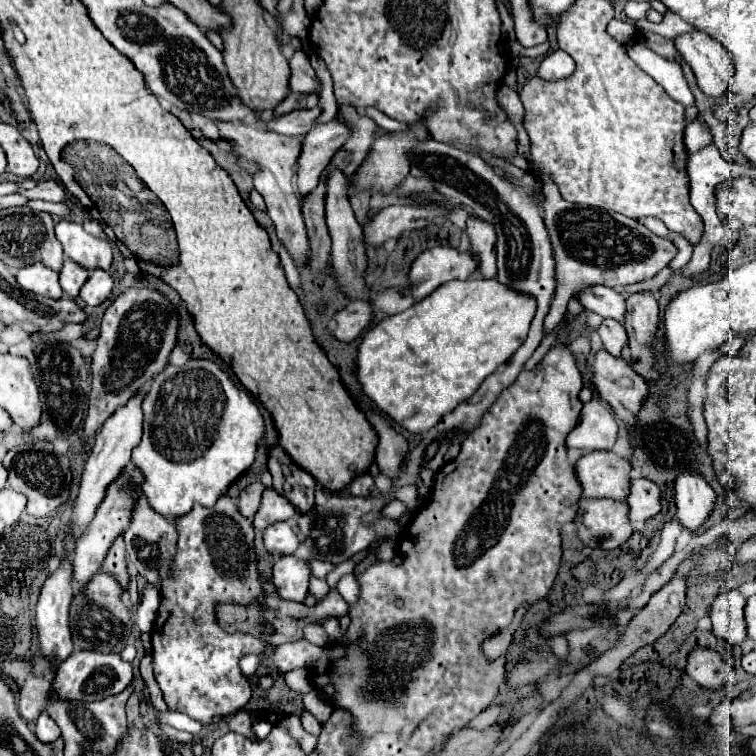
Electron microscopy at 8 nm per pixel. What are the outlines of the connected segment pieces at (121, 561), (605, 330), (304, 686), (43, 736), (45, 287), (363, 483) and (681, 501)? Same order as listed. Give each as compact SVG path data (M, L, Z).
M123 536L115 538L115 544L111 544L103 564L101 564L101 572L107 572L111 576L115 576L115 580L119 580L121 588L127 590L129 586L129 562L125 556L125 544L123 544Z
M603 320L603 324L599 326L599 336L603 340L603 348L611 354L611 356L621 356L623 346L627 344L627 332L623 328L623 324L619 324L617 320Z
M299 668L289 671L289 674L285 674L285 682L287 682L287 686L291 690L297 690L297 692L309 692L309 690L313 690L311 676L306 669Z
M41 712L41 716L39 716L39 720L37 720L37 730L35 730L35 734L37 734L37 738L41 740L41 742L55 742L59 736L61 736L61 730L59 730L59 726L51 720L51 716L47 716L47 712Z
M33 264L27 268L21 268L17 272L17 282L21 288L33 294L49 296L49 298L61 298L63 290L59 286L59 272L49 270L43 264Z
M365 472L365 474L355 476L347 488L349 488L349 492L351 492L353 496L369 496L369 492L375 490L375 484L373 484L371 474Z
M685 472L675 480L677 492L677 518L685 530L695 534L711 516L717 494L697 474Z

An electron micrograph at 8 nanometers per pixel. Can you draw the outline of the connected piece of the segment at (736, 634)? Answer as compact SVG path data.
M727 590L717 596L711 606L715 636L725 638L731 644L743 644L747 640L745 604L747 598L739 590Z

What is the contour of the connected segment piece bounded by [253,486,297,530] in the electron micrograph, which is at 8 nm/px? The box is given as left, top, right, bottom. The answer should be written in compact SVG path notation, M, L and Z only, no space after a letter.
M267 486L263 490L261 506L259 506L257 514L253 516L253 526L257 530L263 530L263 528L267 528L267 526L271 526L275 522L289 520L295 512L297 512L295 506L285 496L279 496L273 486Z

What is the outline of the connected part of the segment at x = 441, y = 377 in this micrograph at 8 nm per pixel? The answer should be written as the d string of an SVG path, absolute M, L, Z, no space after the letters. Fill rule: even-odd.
M451 246L425 250L413 262L409 272L409 280L413 280L409 288L413 290L413 298L419 302L415 302L405 312L383 318L365 334L359 346L357 378L363 386L363 392L377 404L381 412L385 412L391 420L413 434L427 432L441 420L443 414L451 412L457 404L473 396L479 384L491 372L495 372L499 364L505 364L505 360L509 360L513 352L517 352L519 344L523 344L523 340L527 338L531 320L537 310L535 298L531 294L511 290L511 286L501 284L495 278L471 278L477 270L477 258L469 250L463 254Z

